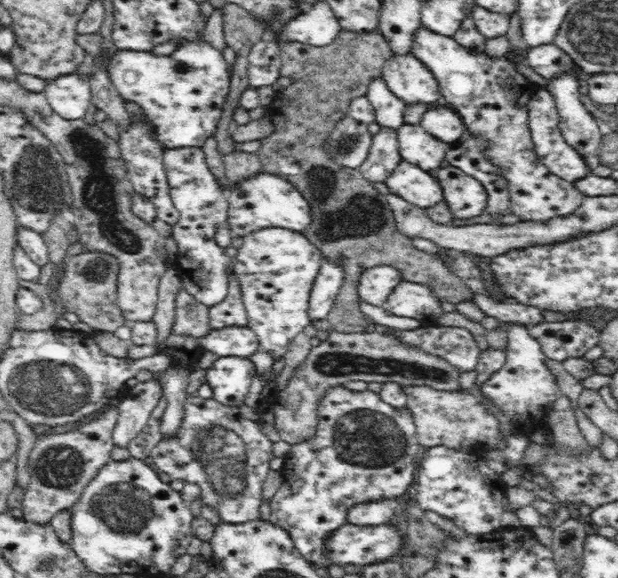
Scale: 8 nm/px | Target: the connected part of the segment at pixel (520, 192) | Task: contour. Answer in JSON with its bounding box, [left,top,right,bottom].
[412,25,585,222]

